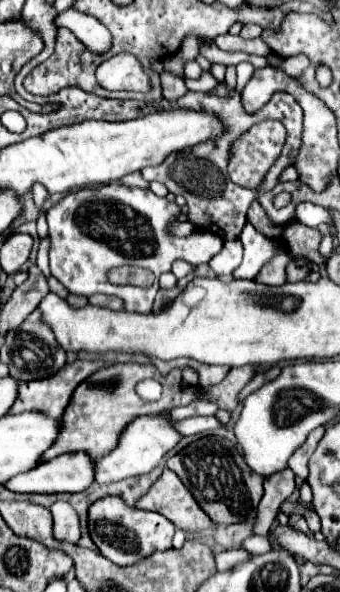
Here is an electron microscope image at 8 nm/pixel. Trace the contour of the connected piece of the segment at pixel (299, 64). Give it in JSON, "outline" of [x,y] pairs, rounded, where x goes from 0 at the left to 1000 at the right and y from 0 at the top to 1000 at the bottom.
{"outline":[[[803,91],[785,95],[797,101],[797,108],[809,115],[832,115],[850,128],[862,132],[885,132],[891,128],[891,118],[909,111],[909,98],[897,91],[874,91],[874,95],[856,95],[856,98],[838,98],[838,101],[815,101]]]}

